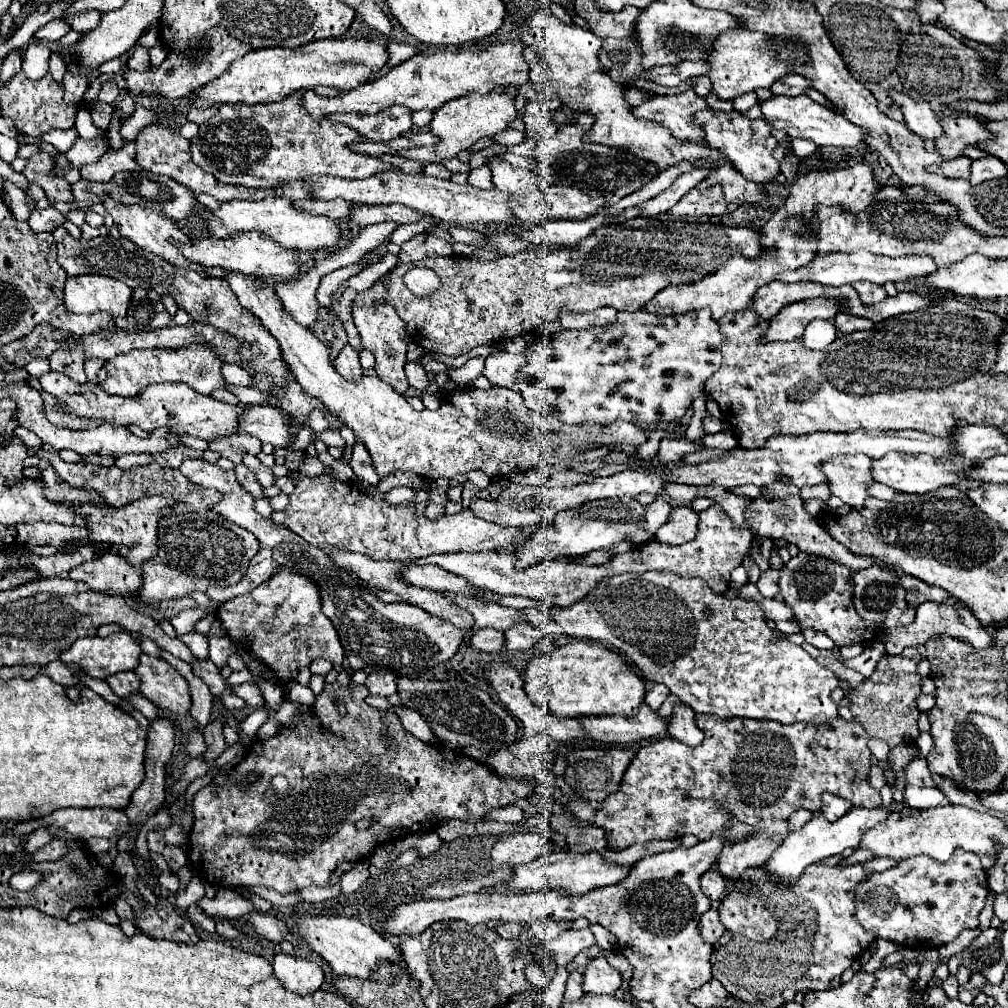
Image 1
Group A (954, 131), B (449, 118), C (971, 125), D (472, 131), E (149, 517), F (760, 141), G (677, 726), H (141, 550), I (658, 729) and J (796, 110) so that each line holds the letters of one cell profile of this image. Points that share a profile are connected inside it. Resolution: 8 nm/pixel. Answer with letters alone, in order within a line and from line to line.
A C
B D
E H
F
G
I
J

